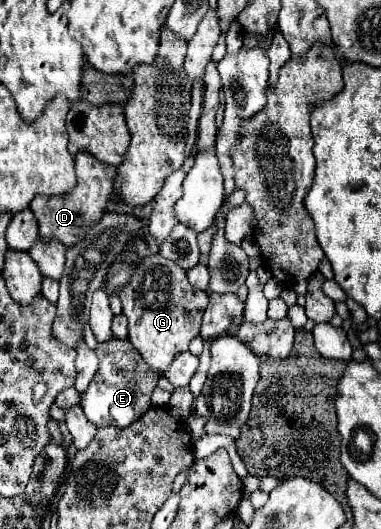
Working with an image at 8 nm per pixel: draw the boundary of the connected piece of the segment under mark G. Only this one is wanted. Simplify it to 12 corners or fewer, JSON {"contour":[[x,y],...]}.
{"contour":[[155,254],[119,290],[129,342],[165,376],[209,296]]}

